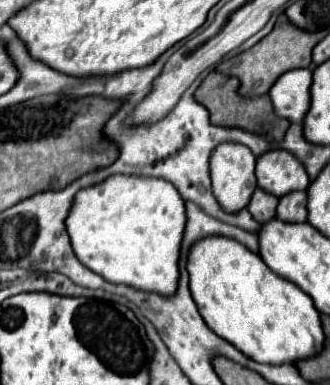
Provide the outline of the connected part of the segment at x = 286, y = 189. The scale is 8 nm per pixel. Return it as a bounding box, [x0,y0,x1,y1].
[257,151,309,199]

